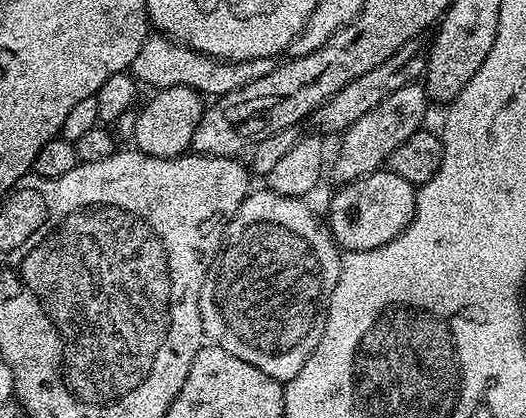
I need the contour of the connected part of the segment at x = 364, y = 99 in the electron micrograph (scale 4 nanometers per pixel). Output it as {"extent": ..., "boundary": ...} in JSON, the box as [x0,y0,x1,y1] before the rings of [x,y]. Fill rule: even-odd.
{"extent":[311,38,427,134],"boundary":[[[421,38],[409,40],[402,48],[395,50],[395,54],[391,54],[391,58],[387,58],[387,62],[379,62],[379,66],[375,66],[375,70],[367,70],[367,74],[347,82],[347,86],[340,88],[336,94],[329,97],[326,103],[320,104],[314,110],[311,123],[318,128],[314,129],[321,134],[326,134],[325,132],[344,133],[345,129],[350,128],[355,122],[359,122],[359,118],[363,118],[363,114],[367,114],[367,110],[375,110],[375,106],[379,106],[379,102],[383,102],[383,98],[395,94],[395,90],[399,90],[403,86],[418,83],[425,74],[427,44],[426,41],[423,41],[424,39]]]}

